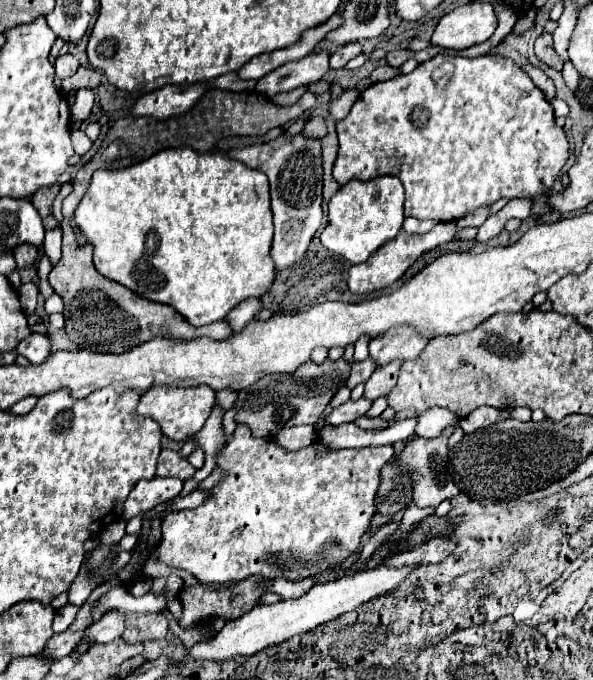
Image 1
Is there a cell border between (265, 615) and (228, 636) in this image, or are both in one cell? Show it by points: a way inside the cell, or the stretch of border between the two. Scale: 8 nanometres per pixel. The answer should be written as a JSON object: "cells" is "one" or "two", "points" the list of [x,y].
{"cells":"one","points":[[247,624]]}

